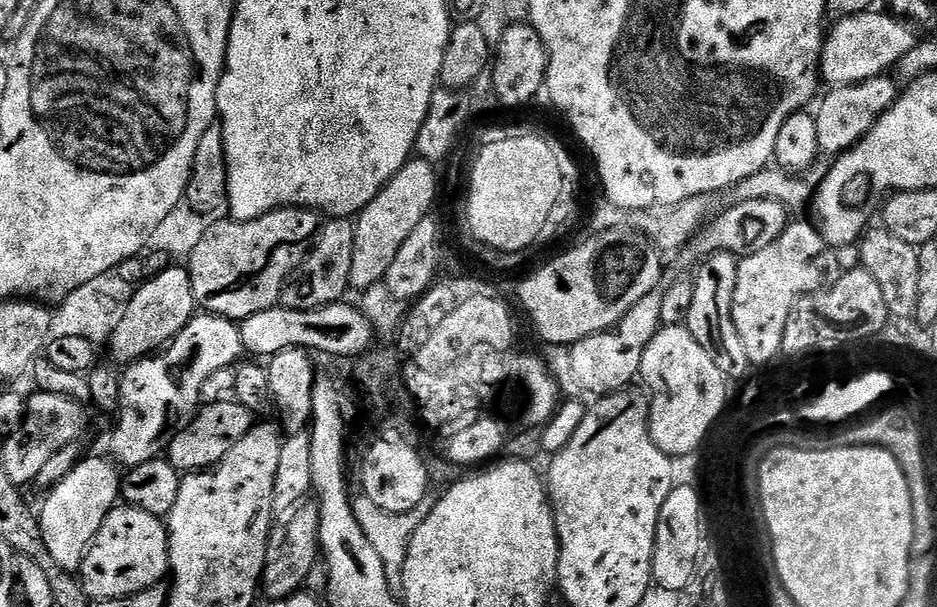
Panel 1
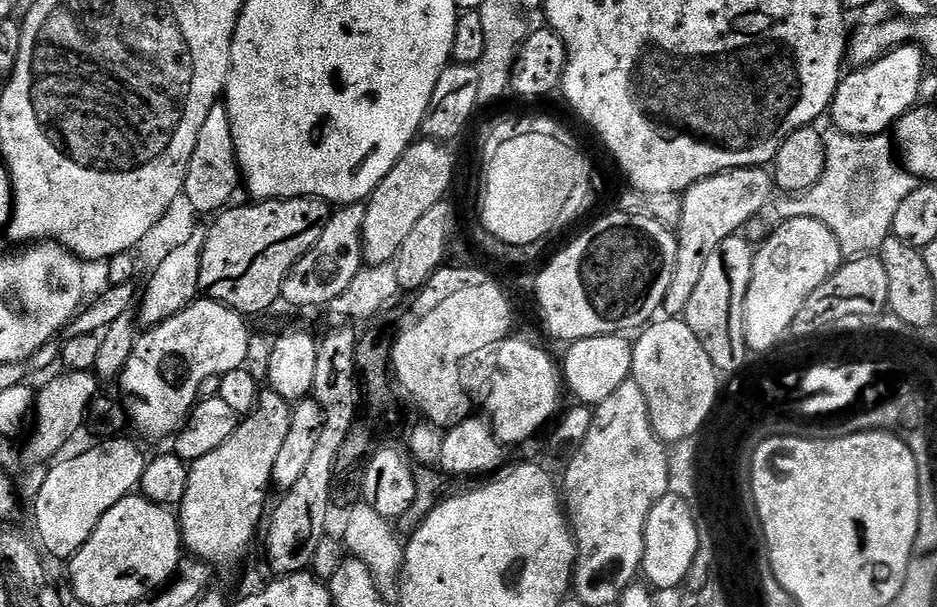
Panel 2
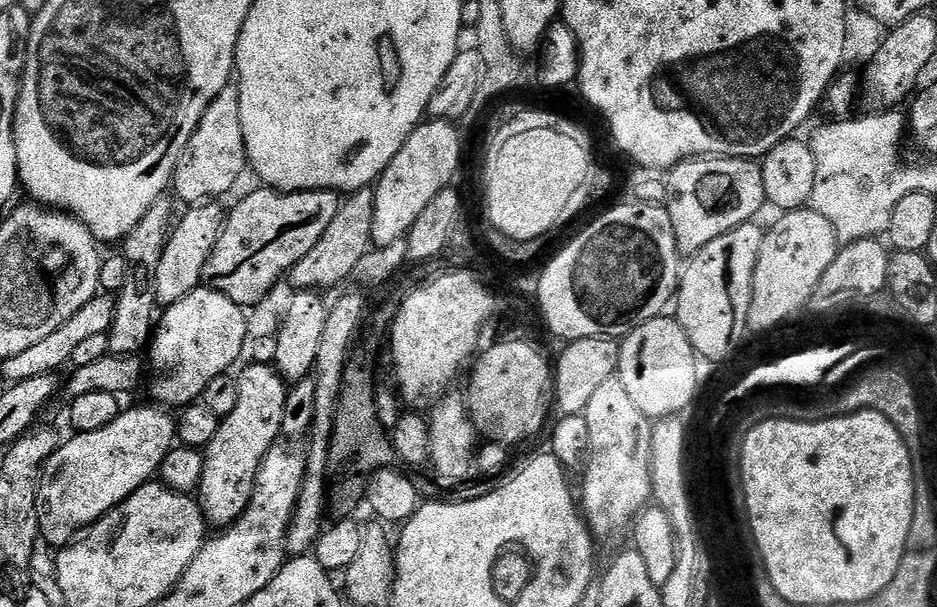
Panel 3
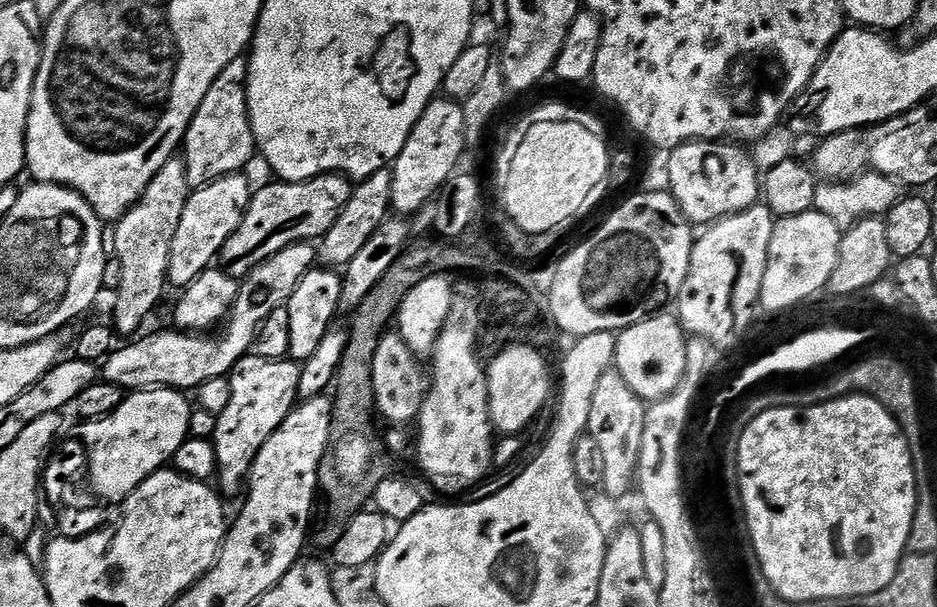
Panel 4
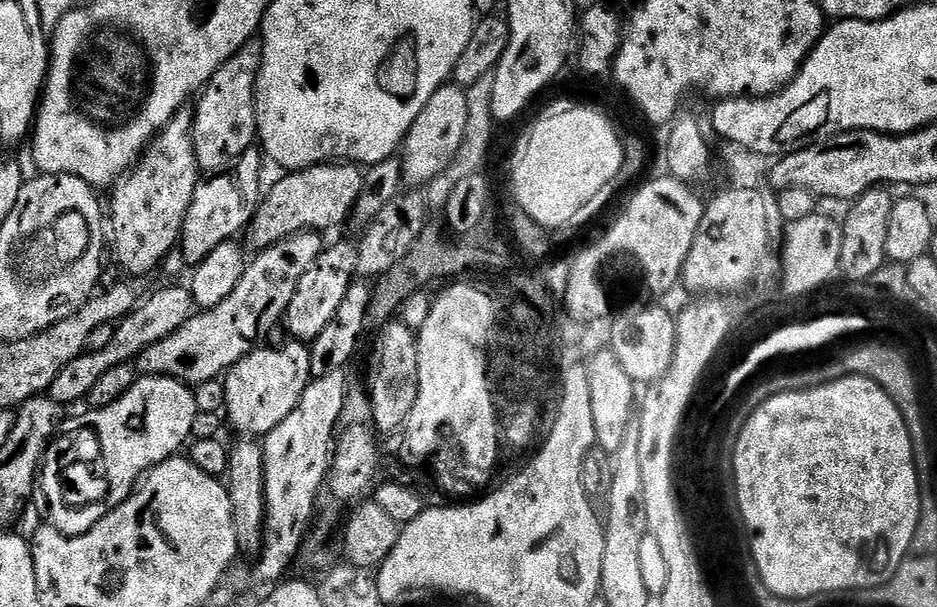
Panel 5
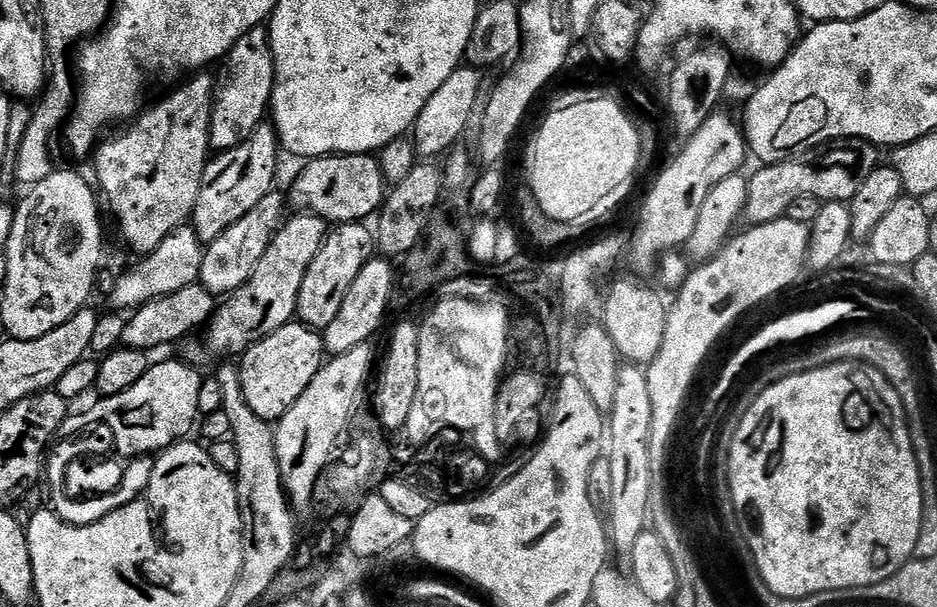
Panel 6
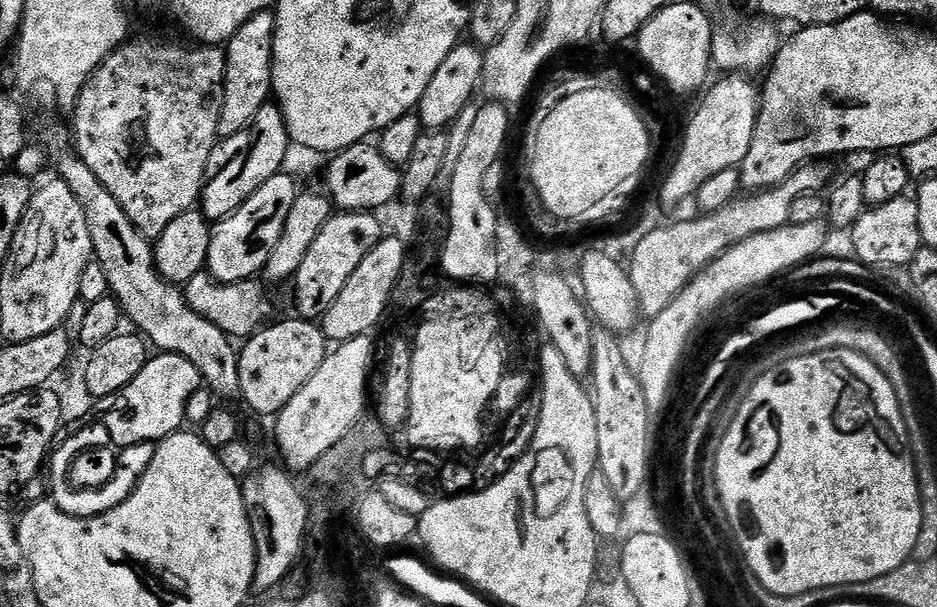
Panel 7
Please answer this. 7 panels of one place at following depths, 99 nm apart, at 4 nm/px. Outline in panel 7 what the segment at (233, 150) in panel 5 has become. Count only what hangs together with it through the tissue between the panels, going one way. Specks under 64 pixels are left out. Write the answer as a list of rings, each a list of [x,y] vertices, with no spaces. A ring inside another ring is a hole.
[[[269,10],[254,14],[250,22],[242,22],[239,30],[226,41],[224,97],[218,118],[218,130],[221,137],[233,136],[246,130],[246,126],[254,122],[254,114],[258,114],[258,110],[262,110],[262,106],[273,99],[272,59],[274,58],[275,33],[276,13]]]

